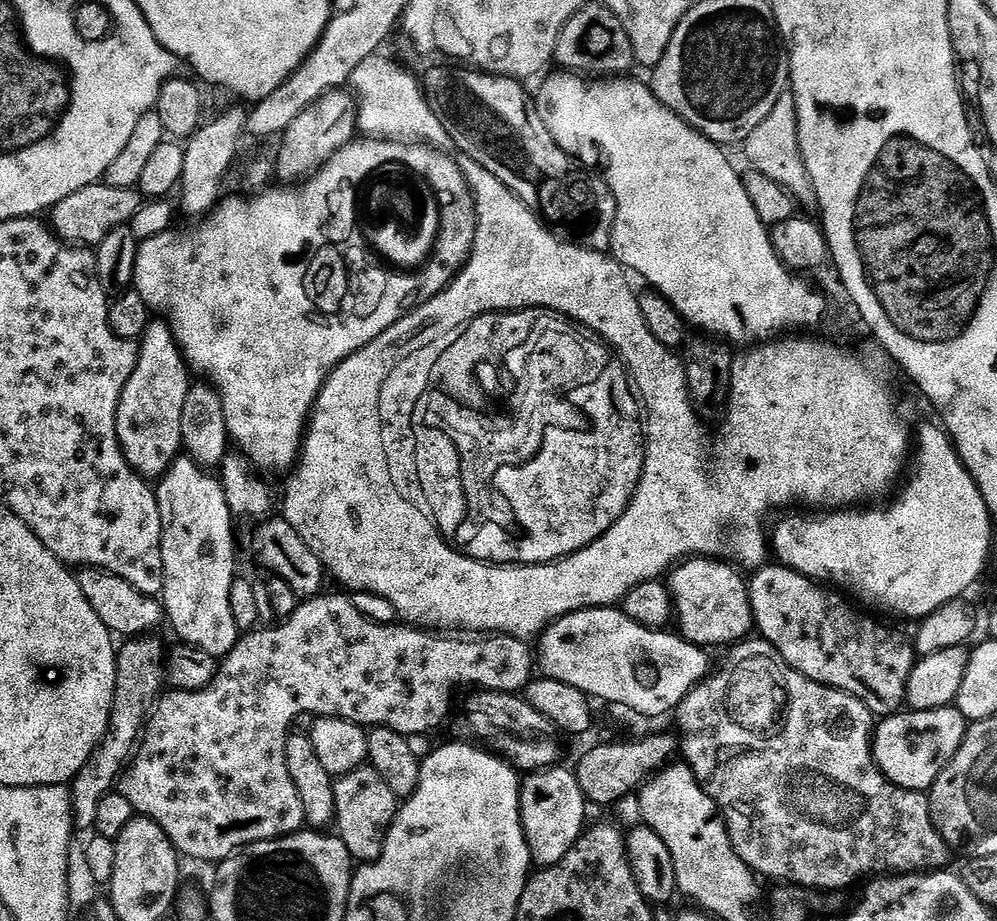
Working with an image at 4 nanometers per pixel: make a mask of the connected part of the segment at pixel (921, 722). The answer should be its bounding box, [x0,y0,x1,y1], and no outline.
[874,705,969,793]

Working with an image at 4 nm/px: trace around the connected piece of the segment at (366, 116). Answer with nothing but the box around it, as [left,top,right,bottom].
[350,54,448,146]

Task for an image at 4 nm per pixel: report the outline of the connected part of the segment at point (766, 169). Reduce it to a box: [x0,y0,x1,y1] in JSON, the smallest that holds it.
[746,94,814,202]

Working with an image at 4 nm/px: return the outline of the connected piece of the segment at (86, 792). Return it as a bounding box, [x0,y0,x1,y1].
[72,634,166,829]

